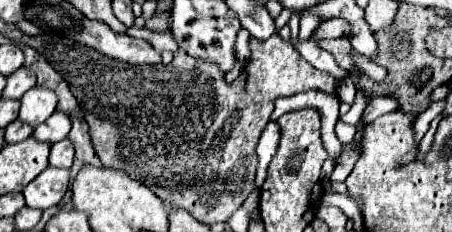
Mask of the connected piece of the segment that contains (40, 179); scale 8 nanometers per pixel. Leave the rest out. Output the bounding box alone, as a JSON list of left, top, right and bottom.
[24,166,68,210]

